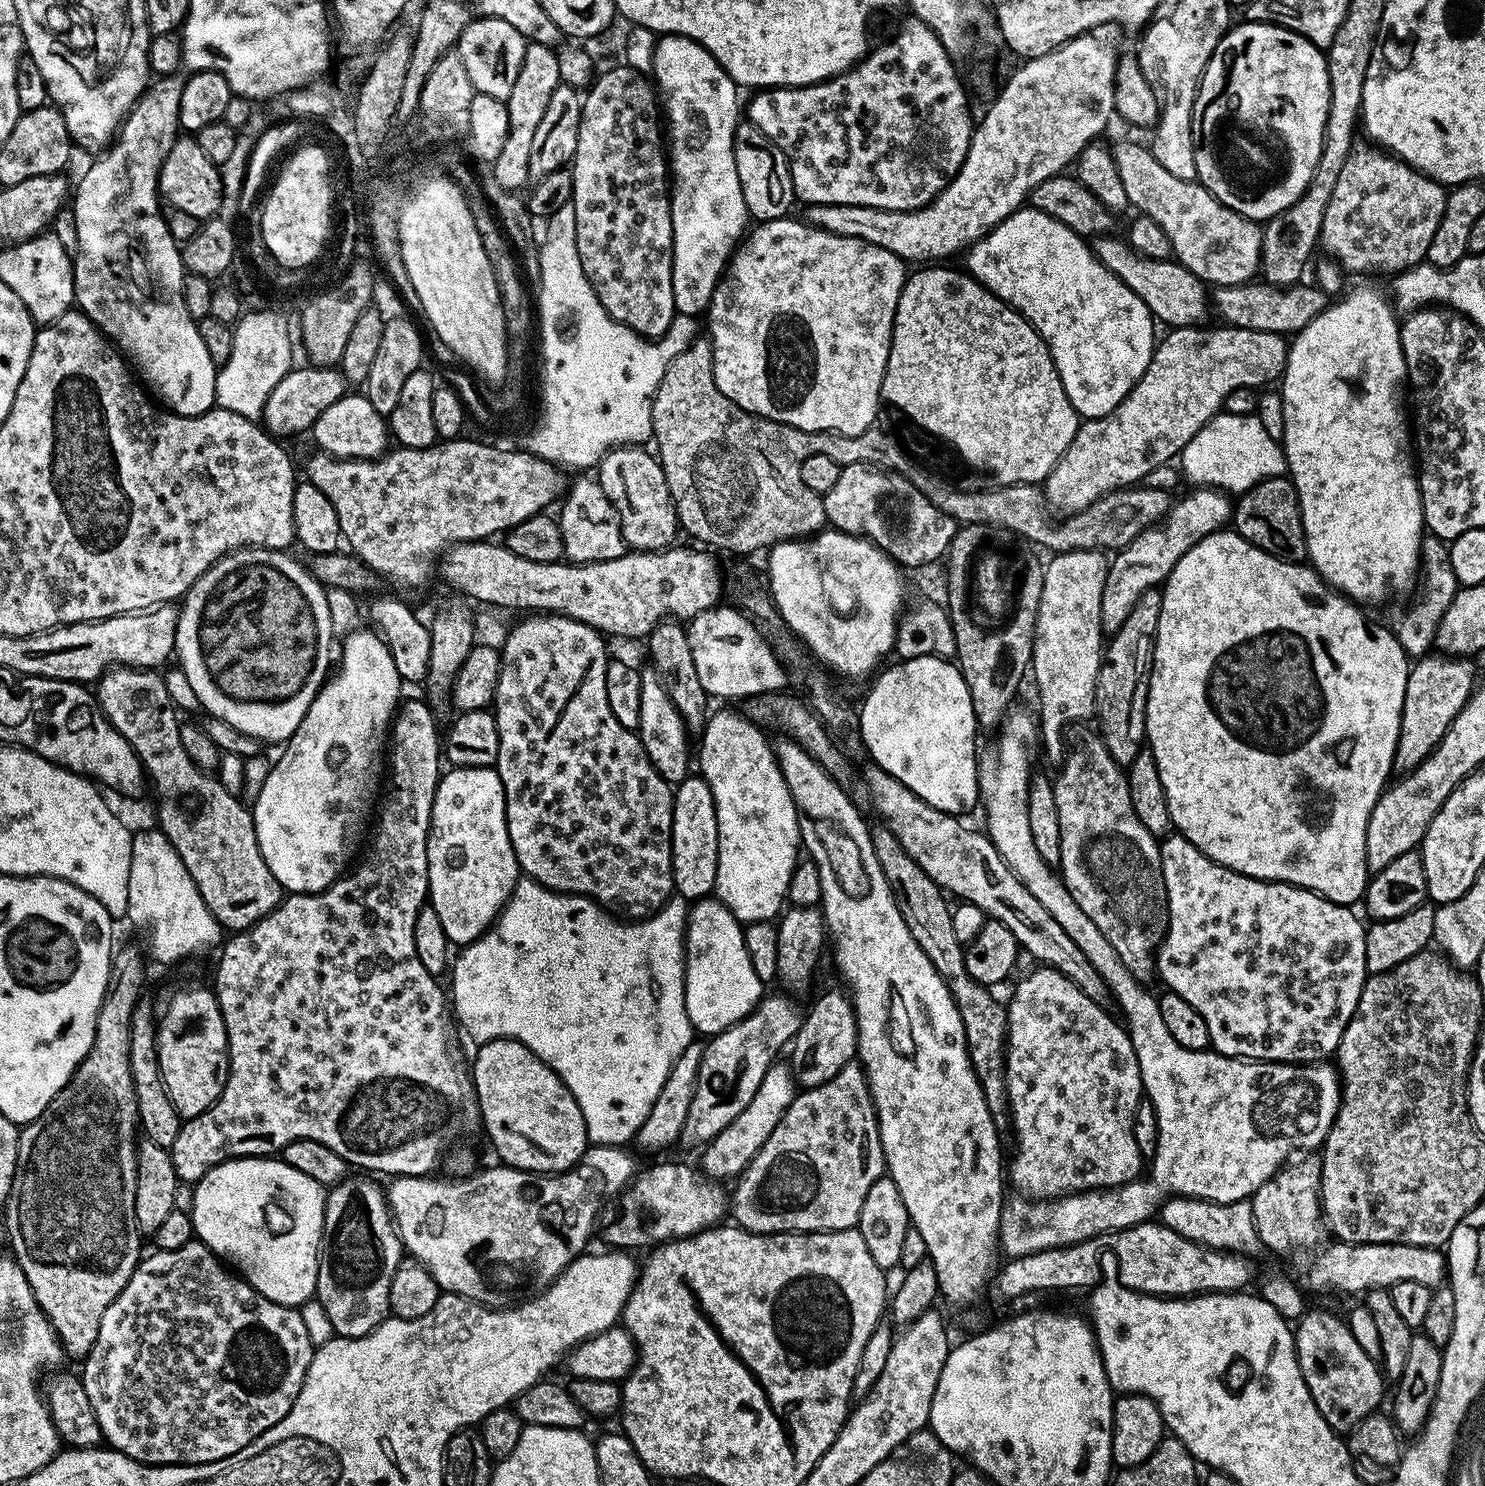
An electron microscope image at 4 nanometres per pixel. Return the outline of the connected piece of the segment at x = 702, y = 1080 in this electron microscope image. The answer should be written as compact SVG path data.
M765 995L746 1018L735 1021L729 1028L717 1031L704 1044L704 1057L698 1066L698 1078L694 1086L694 1096L690 1098L690 1112L682 1126L679 1143L703 1146L714 1139L746 1106L750 1098L758 1094L766 1070L777 1059L784 1043L795 1041L800 1028L802 1008L788 996Z

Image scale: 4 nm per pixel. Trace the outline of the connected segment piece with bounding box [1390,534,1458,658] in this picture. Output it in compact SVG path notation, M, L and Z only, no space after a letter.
M1431 534L1421 541L1422 575L1418 580L1420 593L1405 608L1396 608L1392 612L1392 621L1390 621L1392 633L1398 638L1398 642L1409 657L1419 658L1433 647L1436 631L1442 622L1442 614L1446 614L1450 602L1456 597L1458 585L1454 566L1450 566L1448 549L1445 541Z

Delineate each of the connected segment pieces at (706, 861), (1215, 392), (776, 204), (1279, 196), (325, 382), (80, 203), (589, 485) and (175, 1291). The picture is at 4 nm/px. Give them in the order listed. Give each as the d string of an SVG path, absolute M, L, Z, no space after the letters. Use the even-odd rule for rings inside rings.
M699 774L675 785L672 797L672 883L689 902L713 895L718 874L718 818L710 786Z
M1189 326L1186 328L1175 328L1170 332L1170 336L1164 341L1157 343L1152 350L1152 357L1146 366L1146 370L1142 374L1142 378L1138 378L1136 385L1126 394L1126 398L1122 398L1120 405L1110 414L1099 416L1097 420L1085 419L1081 423L1080 428L1074 434L1074 438L1070 442L1070 446L1062 454L1062 458L1058 458L1058 462L1054 466L1054 470L1048 476L1047 480L1042 484L1042 495L1049 509L1057 508L1060 514L1071 514L1081 512L1086 506L1090 506L1100 496L1104 496L1108 492L1115 492L1121 488L1131 488L1139 485L1155 468L1163 466L1167 460L1175 461L1179 457L1180 452L1188 442L1208 422L1222 412L1224 399L1226 394L1230 394L1230 390L1238 390L1239 388L1251 388L1253 390L1263 389L1271 380L1279 381L1284 375L1284 364L1288 360L1289 341L1285 339L1281 333L1267 332L1266 330L1246 330L1245 328L1229 328L1227 326L1219 326L1220 328L1200 328L1204 326Z
M740 122L736 125L734 166L738 172L746 210L753 221L782 220L791 213L788 211L791 210L792 204L794 205L794 193L788 159L770 138L766 138L766 134L762 134L762 130L758 130L750 122Z
M1259 22L1243 23L1238 25L1237 28L1232 26L1225 31L1224 36L1216 43L1216 49L1212 52L1212 57L1204 65L1204 75L1198 81L1196 101L1192 107L1192 137L1196 147L1194 150L1196 180L1215 200L1222 201L1230 210L1242 214L1247 220L1267 222L1282 210L1290 207L1301 196L1318 164L1318 158L1324 145L1324 126L1328 117L1328 107L1330 106L1328 57L1321 49L1315 48L1305 36L1299 36L1297 32L1292 32L1289 28L1280 28L1276 24L1261 24ZM1236 160L1252 160L1252 164L1256 164L1256 172L1264 172L1264 180L1272 180L1272 188L1264 188L1264 192L1256 192L1256 172L1252 172L1252 176L1240 176L1240 168L1236 168Z
M296 366L289 370L282 382L278 382L274 390L270 390L270 398L266 398L262 424L273 437L285 438L284 436L296 436L299 432L307 433L322 410L334 406L334 402L338 402L346 394L346 381L342 371L335 367L303 367Z
M172 78L161 79L156 82L160 84L153 83L145 91L124 117L110 147L97 155L100 157L81 174L77 184L75 181L74 195L70 200L72 220L76 223L72 281L76 291L75 307L96 323L97 328L127 357L142 380L144 375L143 383L153 384L157 394L165 400L163 403L177 416L201 416L216 404L218 366L210 358L206 342L202 342L197 321L186 310L186 269L180 257L181 245L171 236L165 213L160 213L162 200L158 195L158 177L164 161L166 140L164 144L164 132L156 128L156 120L177 119L175 107L163 108L160 105L177 103L178 84L174 81Z
M599 479L592 480L576 480L571 481L570 487L567 489L566 495L563 497L562 505L564 509L558 515L558 523L560 525L560 533L562 534L562 542L564 543L564 556L573 564L589 564L595 560L613 560L624 555L626 545L622 538L622 530L620 529L620 519L614 510L614 506L610 502L610 498L606 498L606 494L602 490Z
M193 1242L178 1250L169 1252L153 1251L153 1256L145 1255L137 1264L130 1282L110 1302L106 1314L102 1314L102 1326L98 1326L98 1338L83 1361L82 1379L84 1389L90 1398L90 1406L98 1418L104 1440L117 1452L124 1452L132 1460L142 1464L209 1464L215 1460L225 1460L250 1442L254 1442L270 1426L274 1426L292 1409L294 1398L304 1381L306 1370L312 1361L314 1345L306 1334L299 1311L284 1304L275 1304L264 1296L259 1296L251 1283L245 1282L239 1275L231 1276L222 1263L221 1257L215 1256L206 1245Z

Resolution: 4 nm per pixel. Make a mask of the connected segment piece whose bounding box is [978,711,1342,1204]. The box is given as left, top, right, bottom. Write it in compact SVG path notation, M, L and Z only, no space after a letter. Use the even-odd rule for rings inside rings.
M1013 711L1005 716L1003 724L1000 725L995 733L996 745L993 746L992 752L988 752L979 757L978 760L978 775L980 778L980 800L982 808L984 804L984 812L988 815L988 828L986 827L986 835L992 844L998 850L998 854L1002 858L1002 862L1006 862L1006 866L1010 866L1010 870L1018 878L1018 882L1022 882L1022 886L1026 886L1026 890L1030 890L1030 894L1034 894L1034 898L1038 898L1038 903L1046 909L1046 914L1050 914L1050 918L1054 918L1054 922L1058 922L1058 926L1062 926L1062 930L1066 930L1066 935L1072 939L1078 946L1078 950L1082 950L1082 954L1086 954L1086 958L1090 958L1090 962L1094 966L1094 970L1098 970L1098 974L1104 980L1105 987L1109 993L1120 1003L1120 1008L1124 1011L1122 1015L1123 1023L1126 1025L1128 1036L1132 1040L1134 1046L1134 1054L1138 1058L1138 1066L1140 1067L1140 1077L1144 1083L1144 1092L1146 1099L1152 1103L1156 1116L1158 1118L1158 1146L1156 1147L1156 1155L1151 1157L1150 1174L1156 1179L1156 1184L1160 1184L1160 1188L1174 1189L1174 1196L1190 1196L1198 1200L1212 1200L1216 1204L1229 1204L1230 1202L1238 1202L1239 1200L1247 1200L1260 1187L1273 1176L1275 1172L1280 1171L1282 1165L1289 1159L1288 1152L1292 1152L1295 1148L1304 1148L1300 1150L1316 1150L1323 1145L1325 1138L1328 1136L1329 1130L1332 1128L1332 1123L1336 1120L1336 1115L1340 1109L1340 1089L1342 1087L1340 1077L1335 1067L1331 1068L1331 1063L1328 1062L1261 1062L1259 1060L1245 1060L1235 1056L1223 1056L1215 1050L1186 1050L1182 1046L1178 1046L1178 1042L1174 1042L1174 1038L1170 1034L1170 1030L1166 1030L1166 1022L1162 1022L1162 1010L1160 1009L1159 999L1144 989L1145 985L1134 973L1126 966L1126 962L1122 962L1122 958L1118 958L1118 950L1114 950L1114 946L1110 946L1110 938L1106 938L1106 934L1102 934L1102 930L1098 930L1098 926L1094 926L1094 921L1088 917L1082 910L1082 906L1078 906L1078 902L1074 902L1074 894L1070 894L1070 890L1064 885L1064 877L1053 865L1048 864L1042 858L1042 854L1038 854L1038 850L1034 846L1034 837L1030 834L1030 814L1028 813L1028 791L1032 785L1032 777L1034 769L1032 769L1032 756L1028 751L1038 742L1038 724L1035 719L1032 720L1024 712ZM1256 1128L1264 1128L1264 1136Z

